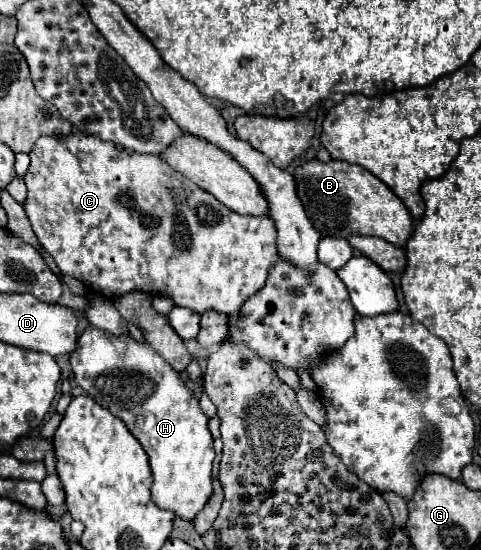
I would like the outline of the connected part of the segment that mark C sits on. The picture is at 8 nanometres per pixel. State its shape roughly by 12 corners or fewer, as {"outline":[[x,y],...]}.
{"outline":[[74,132],[30,152],[62,274],[238,320],[268,216]]}

